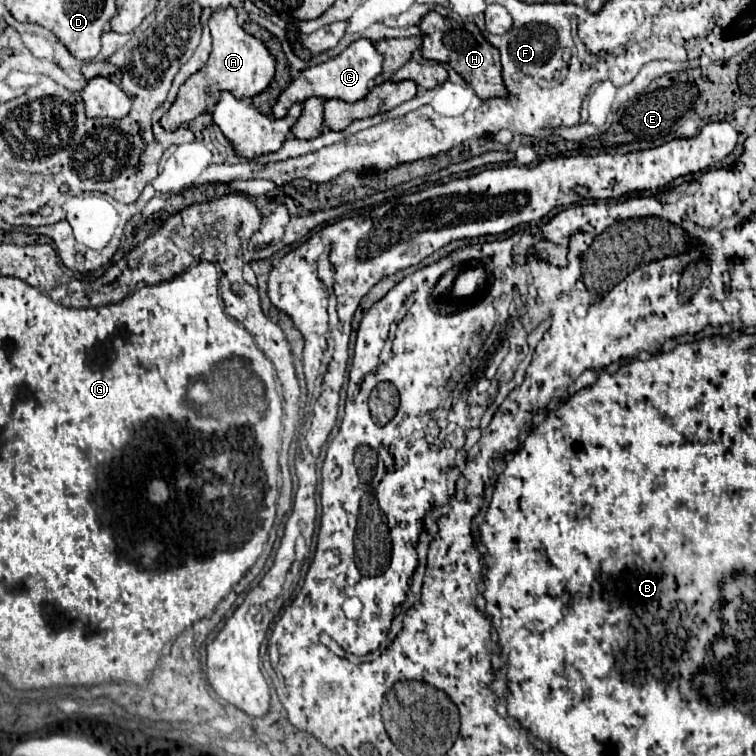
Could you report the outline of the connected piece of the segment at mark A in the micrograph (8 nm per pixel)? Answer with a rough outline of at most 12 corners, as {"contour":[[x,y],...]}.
{"contour":[[212,13],[210,59],[180,85],[166,131],[212,111],[222,91],[252,99],[274,59],[238,25]]}

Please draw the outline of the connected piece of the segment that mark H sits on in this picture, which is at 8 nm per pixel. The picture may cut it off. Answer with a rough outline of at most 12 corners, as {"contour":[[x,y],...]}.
{"contour":[[420,19],[422,57],[452,65],[480,99],[508,97],[500,53],[474,23]]}

